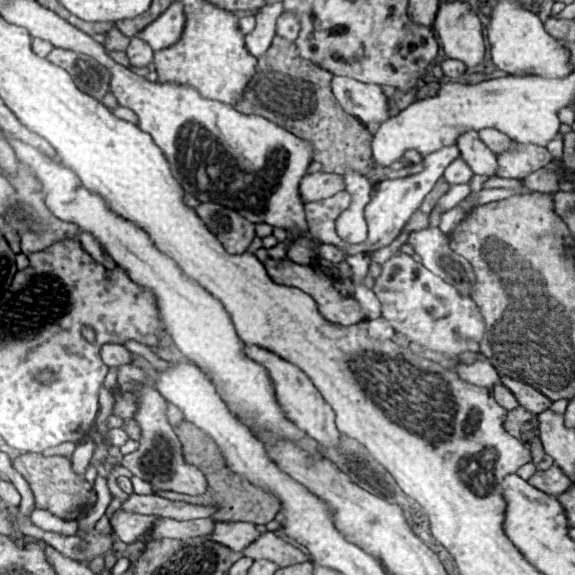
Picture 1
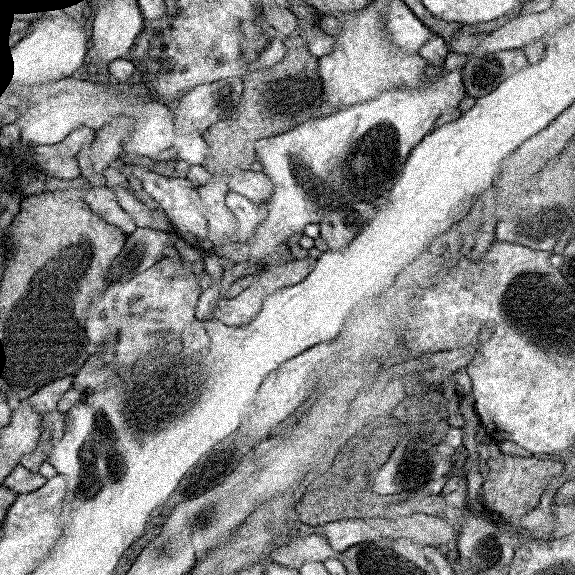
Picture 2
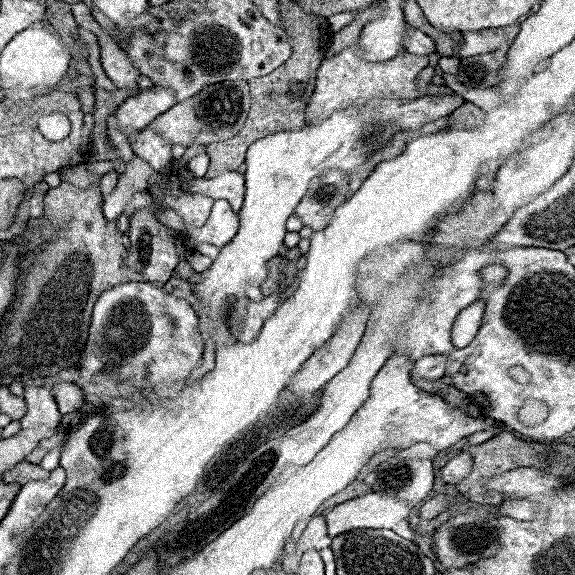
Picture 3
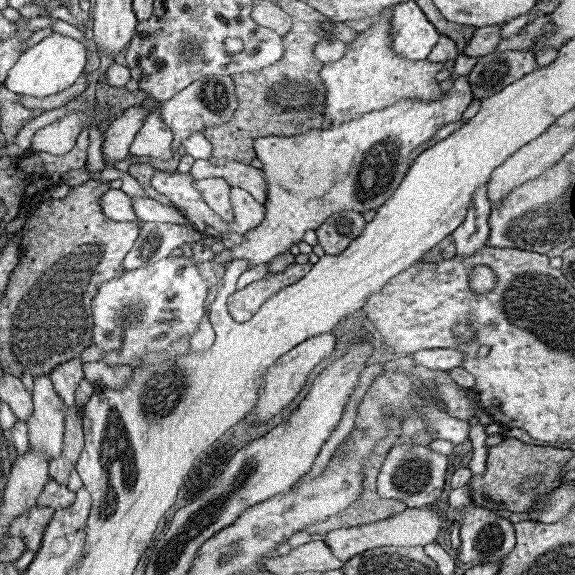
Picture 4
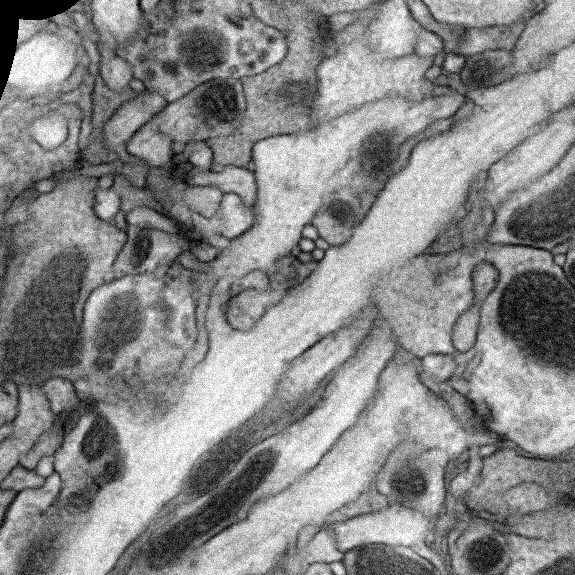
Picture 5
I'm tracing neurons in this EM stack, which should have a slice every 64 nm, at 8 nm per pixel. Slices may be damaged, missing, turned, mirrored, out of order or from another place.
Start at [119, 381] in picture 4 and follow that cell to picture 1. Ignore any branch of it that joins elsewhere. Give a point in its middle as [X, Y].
[481, 374]

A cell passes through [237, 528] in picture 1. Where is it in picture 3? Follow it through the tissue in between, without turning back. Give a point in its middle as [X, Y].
[371, 511]

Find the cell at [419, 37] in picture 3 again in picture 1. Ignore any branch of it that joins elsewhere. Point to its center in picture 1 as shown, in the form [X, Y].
[139, 55]

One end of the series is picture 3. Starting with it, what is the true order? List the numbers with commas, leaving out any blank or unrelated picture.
3, 5, 4, 2, 1

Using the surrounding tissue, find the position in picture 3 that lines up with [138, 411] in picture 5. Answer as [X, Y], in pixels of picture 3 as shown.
[149, 414]

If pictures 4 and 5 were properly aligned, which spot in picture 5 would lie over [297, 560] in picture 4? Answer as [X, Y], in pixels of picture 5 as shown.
[303, 553]

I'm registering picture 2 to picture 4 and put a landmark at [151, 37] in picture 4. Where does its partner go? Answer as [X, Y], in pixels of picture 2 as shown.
[160, 34]

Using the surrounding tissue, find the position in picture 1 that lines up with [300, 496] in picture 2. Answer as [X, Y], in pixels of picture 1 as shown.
[274, 496]

